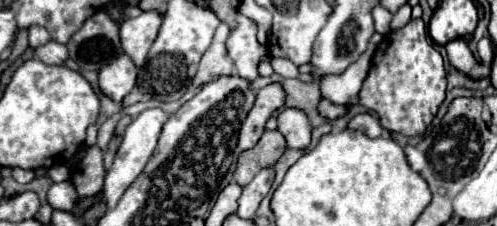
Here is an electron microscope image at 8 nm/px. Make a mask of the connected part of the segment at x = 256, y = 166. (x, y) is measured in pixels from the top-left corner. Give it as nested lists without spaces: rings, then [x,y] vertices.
[[[265,130],[265,134],[261,136],[259,144],[251,150],[245,150],[239,154],[239,162],[237,162],[237,170],[235,170],[235,180],[239,186],[247,186],[255,172],[259,172],[261,168],[271,168],[277,164],[277,160],[283,156],[287,148],[287,142],[283,140],[283,136],[275,130],[269,132]]]

